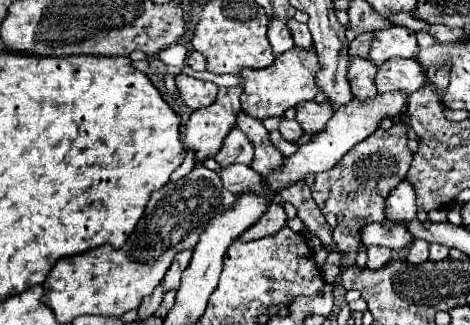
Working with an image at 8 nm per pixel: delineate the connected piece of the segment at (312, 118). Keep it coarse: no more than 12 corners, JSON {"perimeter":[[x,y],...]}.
{"perimeter":[[329,103],[297,105],[295,121],[313,135],[333,115]]}

